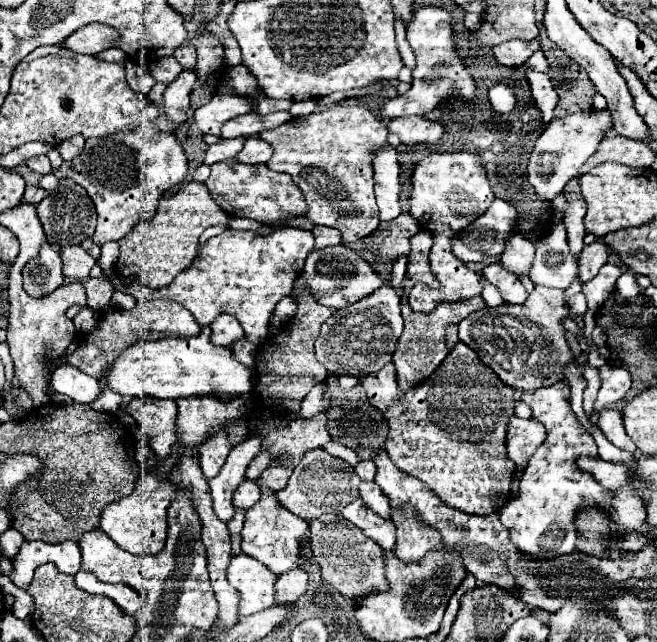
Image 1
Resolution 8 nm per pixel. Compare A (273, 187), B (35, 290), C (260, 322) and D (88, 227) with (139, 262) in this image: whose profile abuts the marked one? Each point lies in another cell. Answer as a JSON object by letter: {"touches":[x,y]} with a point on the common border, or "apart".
{"A":{"touches":[216,202]},"B":"apart","C":{"touches":[153,288]},"D":"apart"}

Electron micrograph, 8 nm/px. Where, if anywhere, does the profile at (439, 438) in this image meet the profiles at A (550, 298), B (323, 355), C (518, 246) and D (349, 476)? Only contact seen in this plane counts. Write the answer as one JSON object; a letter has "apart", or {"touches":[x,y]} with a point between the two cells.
{"A":{"touches":[487,366]},"B":{"touches":[375,372]},"C":"apart","D":"apart"}

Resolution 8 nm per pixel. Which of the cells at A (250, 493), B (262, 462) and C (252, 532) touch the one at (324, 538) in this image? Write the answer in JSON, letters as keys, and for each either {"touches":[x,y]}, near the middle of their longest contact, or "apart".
{"A":"apart","B":"apart","C":{"touches":[308,529]}}

